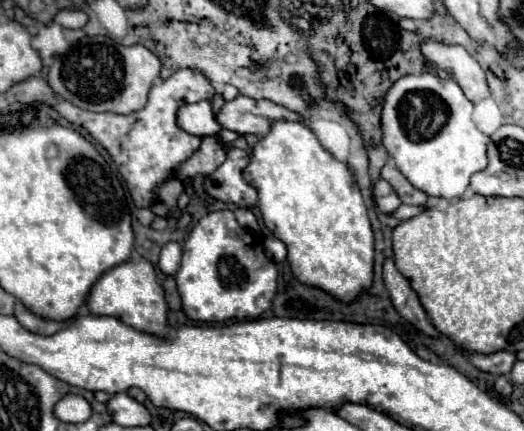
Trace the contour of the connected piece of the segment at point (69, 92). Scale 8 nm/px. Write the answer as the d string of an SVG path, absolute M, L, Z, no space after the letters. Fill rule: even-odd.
M84 37L70 53L58 57L48 71L48 85L62 99L86 111L134 113L146 105L152 81L160 75L160 59L144 45L120 45L110 37Z

